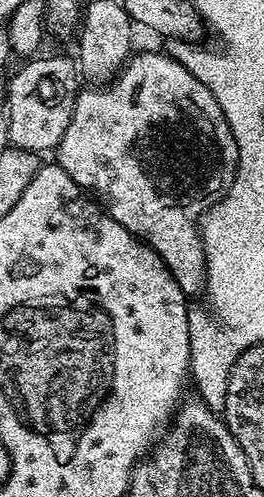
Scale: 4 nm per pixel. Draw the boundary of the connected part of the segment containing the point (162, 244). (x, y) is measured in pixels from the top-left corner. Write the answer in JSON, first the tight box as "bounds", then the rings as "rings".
{"bounds":[56,51,239,294],"rings":[[[158,51],[158,53],[134,52],[112,81],[98,84],[96,87],[85,88],[78,92],[71,123],[67,123],[67,131],[63,131],[63,139],[56,147],[56,164],[61,165],[63,171],[67,171],[67,175],[71,175],[71,179],[75,179],[75,183],[80,189],[84,189],[86,193],[96,198],[111,215],[111,219],[115,219],[115,223],[127,227],[127,231],[131,231],[131,235],[135,235],[145,244],[150,245],[161,256],[163,263],[171,271],[175,283],[179,283],[179,287],[185,294],[200,294],[205,288],[205,248],[201,242],[199,226],[210,207],[220,201],[231,187],[237,174],[237,160],[239,159],[235,135],[231,135],[231,127],[227,123],[219,103],[215,103],[215,95],[211,95],[211,91],[207,91],[207,87],[203,87],[203,83],[199,83],[199,79],[195,79],[195,75],[191,75],[191,71],[187,71],[187,67],[183,67],[183,63],[179,63],[164,51]]]}

